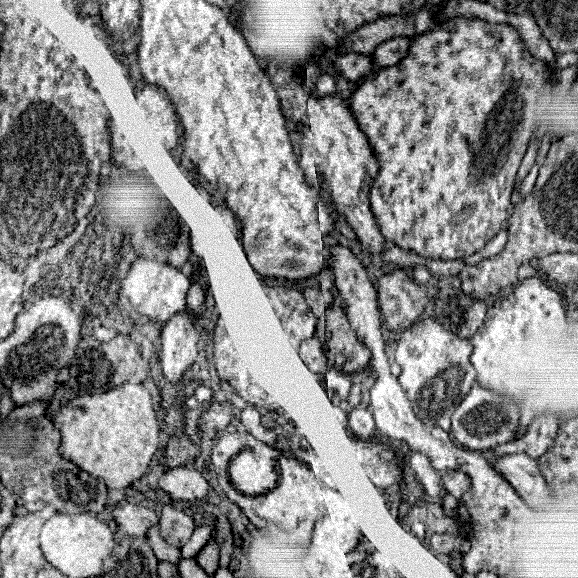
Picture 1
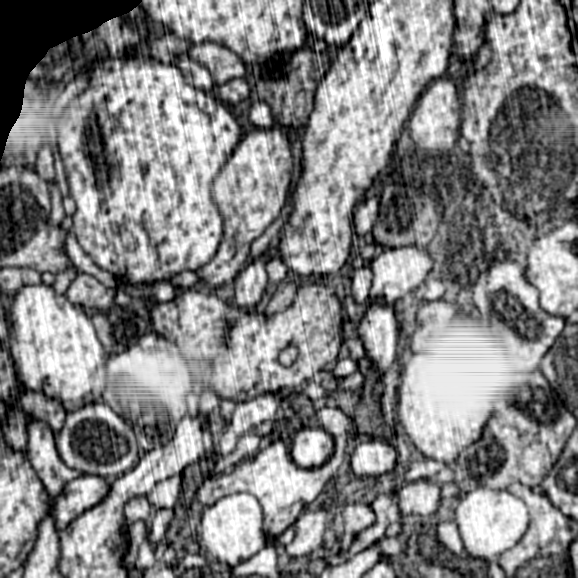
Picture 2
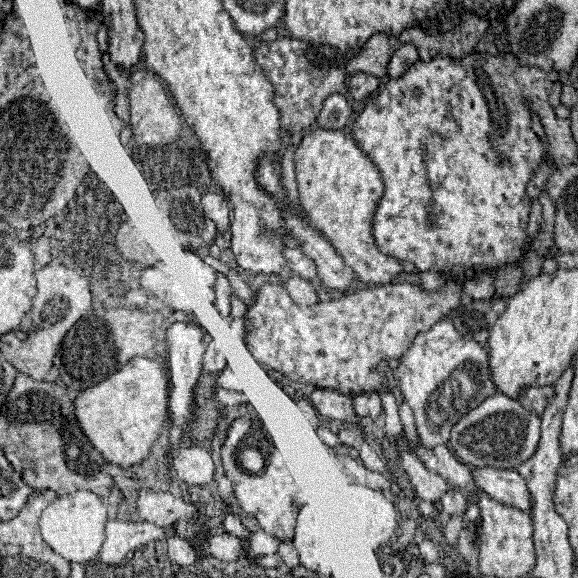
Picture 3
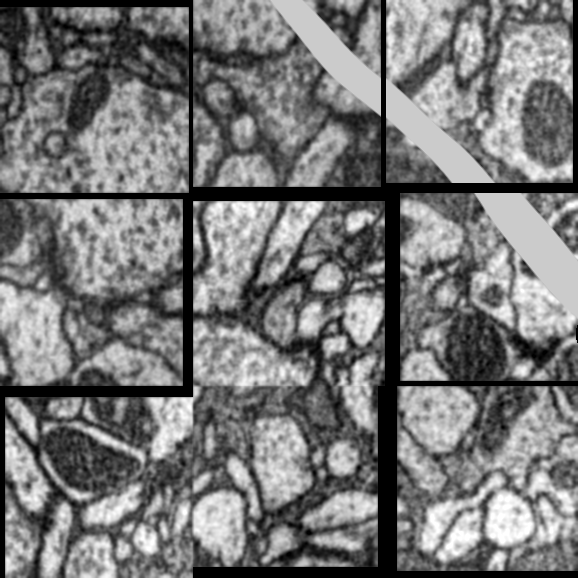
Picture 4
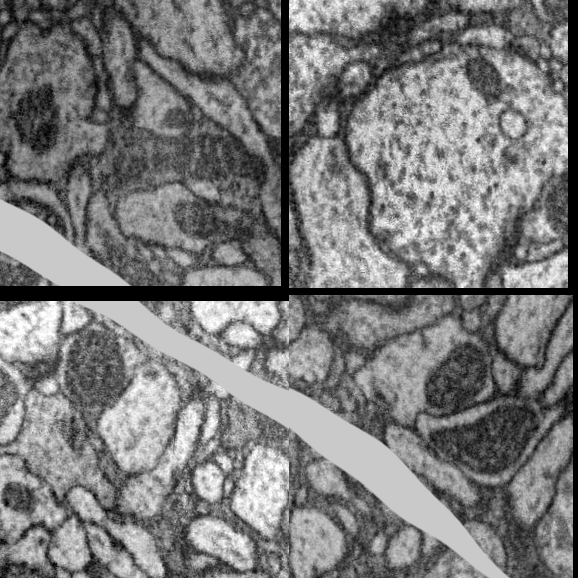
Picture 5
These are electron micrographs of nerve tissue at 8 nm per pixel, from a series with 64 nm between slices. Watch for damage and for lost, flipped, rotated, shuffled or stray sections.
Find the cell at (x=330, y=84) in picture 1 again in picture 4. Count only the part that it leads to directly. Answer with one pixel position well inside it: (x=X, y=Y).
(x=242, y=131)

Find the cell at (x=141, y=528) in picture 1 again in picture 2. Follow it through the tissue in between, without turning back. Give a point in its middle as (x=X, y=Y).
(x=421, y=498)

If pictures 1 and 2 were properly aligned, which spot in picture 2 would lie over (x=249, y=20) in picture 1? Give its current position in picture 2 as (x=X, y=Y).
(x=343, y=14)

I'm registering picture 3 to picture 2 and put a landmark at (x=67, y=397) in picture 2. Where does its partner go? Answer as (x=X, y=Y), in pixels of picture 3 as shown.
(x=522, y=391)

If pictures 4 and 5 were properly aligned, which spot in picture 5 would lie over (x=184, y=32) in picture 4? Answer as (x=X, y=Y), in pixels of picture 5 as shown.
(x=387, y=4)

